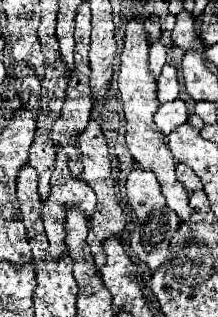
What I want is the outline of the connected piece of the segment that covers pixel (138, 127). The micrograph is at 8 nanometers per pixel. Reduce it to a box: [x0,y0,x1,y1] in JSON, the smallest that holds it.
[118,19,190,221]

